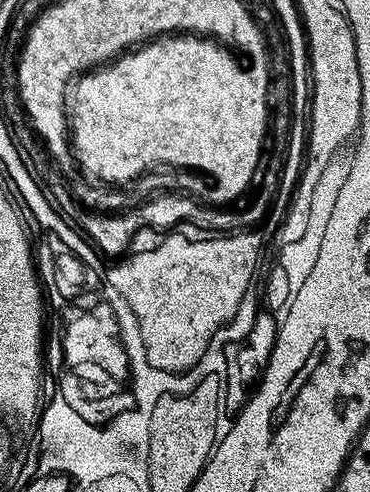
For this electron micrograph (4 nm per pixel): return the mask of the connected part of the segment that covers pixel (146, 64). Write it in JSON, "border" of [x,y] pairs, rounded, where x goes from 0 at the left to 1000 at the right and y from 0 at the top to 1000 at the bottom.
{"border":[[[451,75],[346,106],[276,140],[227,150],[205,167],[203,193],[192,197],[192,295],[230,352],[265,370],[332,372],[368,366],[416,341],[414,335],[457,337],[465,327],[484,327],[484,343],[489,327],[495,343],[538,331],[586,348],[586,356],[619,356],[619,348],[651,348],[651,356],[662,356],[662,339],[678,348],[695,315],[695,283],[708,283],[727,262],[716,222],[727,148],[700,132],[659,146],[605,100],[614,102],[559,75]]]}

